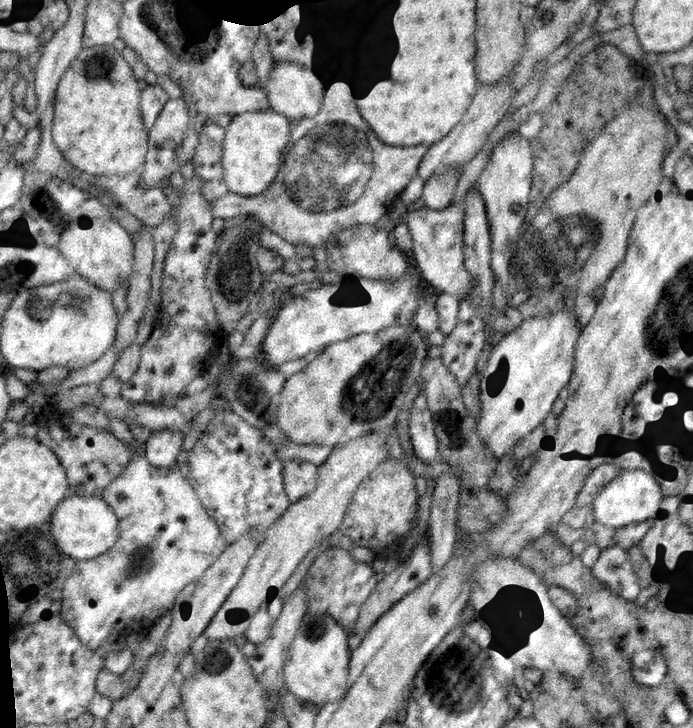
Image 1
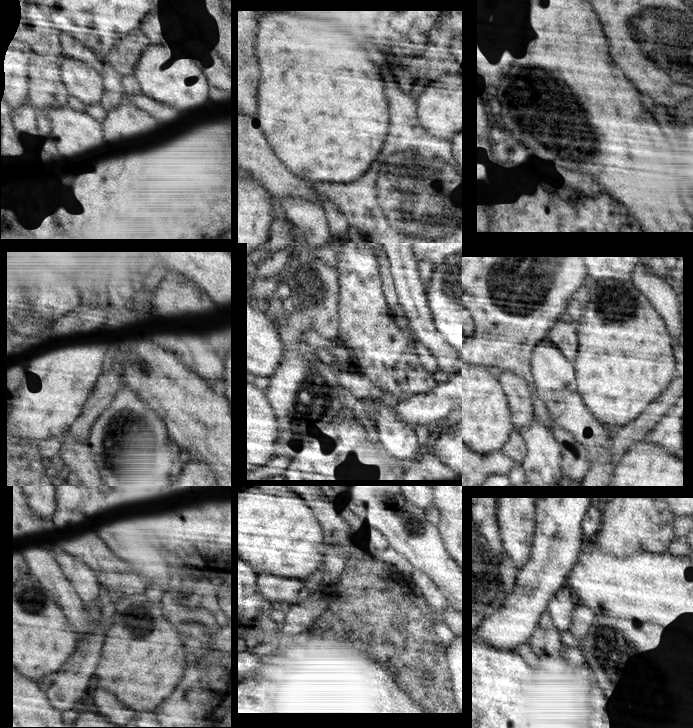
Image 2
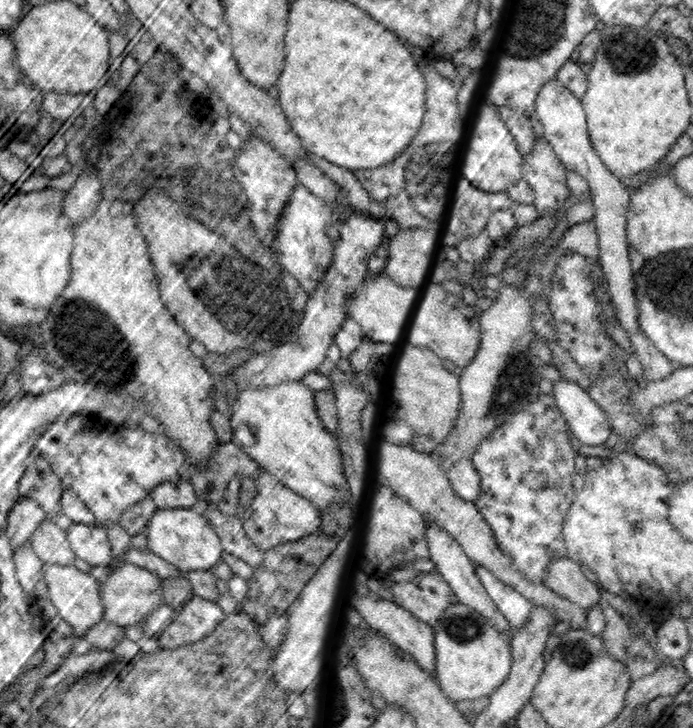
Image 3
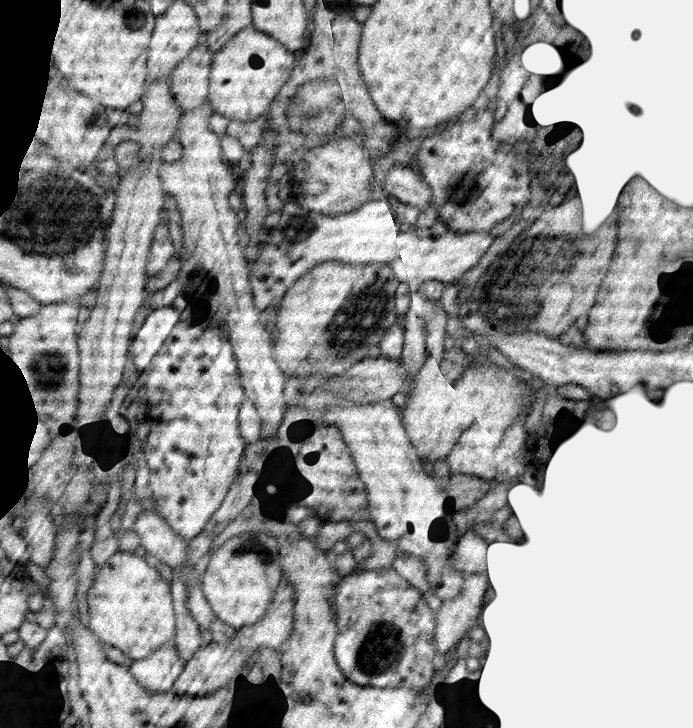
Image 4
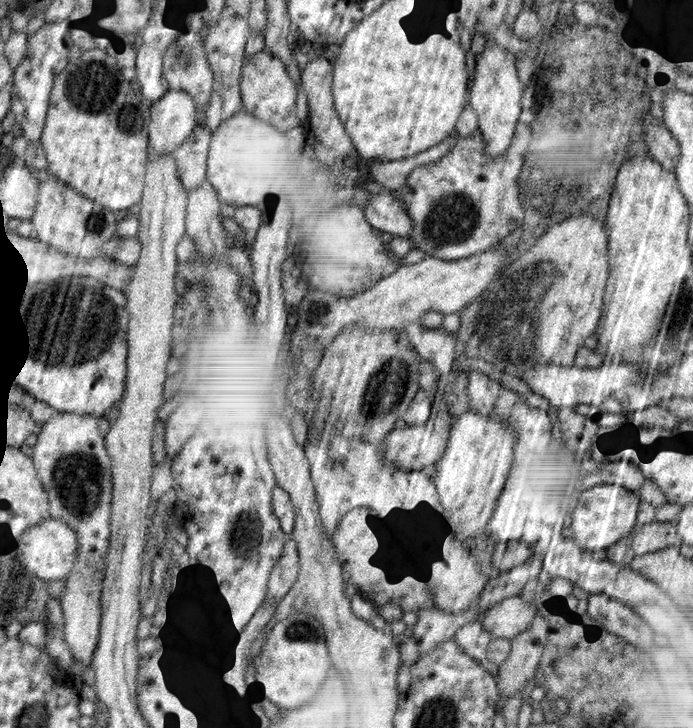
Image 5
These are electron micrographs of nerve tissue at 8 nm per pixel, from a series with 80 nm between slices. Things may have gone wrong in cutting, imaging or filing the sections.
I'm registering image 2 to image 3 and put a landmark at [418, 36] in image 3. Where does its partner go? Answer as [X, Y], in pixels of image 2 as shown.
[382, 45]

